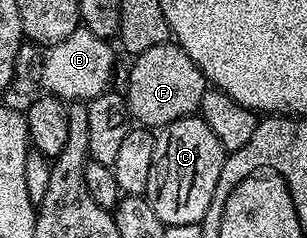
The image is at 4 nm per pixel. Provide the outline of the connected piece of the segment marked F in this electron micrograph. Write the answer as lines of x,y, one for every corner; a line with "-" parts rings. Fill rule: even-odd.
165,43
150,47
150,51
135,54
133,61
136,62
128,69
126,96
128,109
141,126
159,131
178,119
193,116
199,110
206,78
182,46

